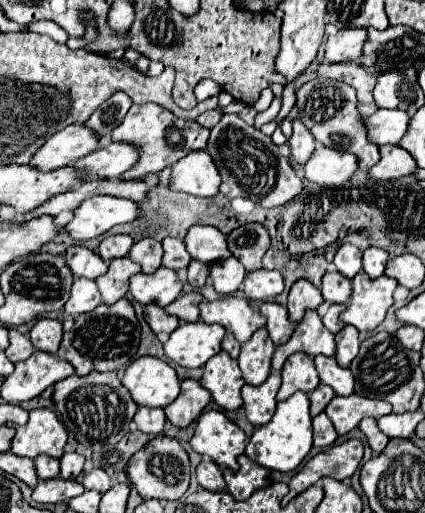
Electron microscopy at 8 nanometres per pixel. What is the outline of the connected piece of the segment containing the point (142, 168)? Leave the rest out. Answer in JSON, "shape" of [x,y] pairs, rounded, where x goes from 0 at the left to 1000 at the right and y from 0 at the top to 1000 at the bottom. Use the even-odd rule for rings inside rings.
{"shape":[[[353,199],[353,203],[315,203],[301,214],[301,222],[292,226],[287,242],[278,242],[264,253],[264,273],[311,277],[311,281],[329,285],[329,292],[334,292],[329,312],[320,316],[320,324],[311,331],[301,331],[296,339],[287,339],[287,347],[325,351],[325,347],[339,347],[344,339],[358,339],[358,335],[372,335],[372,331],[381,331],[391,324],[405,324],[424,308],[433,308],[442,296],[485,288],[489,261],[494,257],[485,250],[471,250],[466,238],[409,230],[409,222],[400,214],[391,214],[391,211],[381,211],[376,203],[362,203],[362,199]]]}

